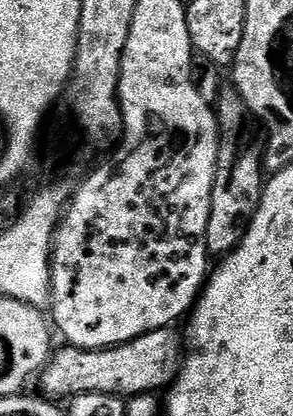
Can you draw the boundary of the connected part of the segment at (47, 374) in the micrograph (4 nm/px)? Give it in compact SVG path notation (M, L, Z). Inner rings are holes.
M171 327L149 331L137 339L127 341L123 345L114 345L108 349L79 349L76 345L64 344L63 349L56 348L52 352L50 361L37 378L37 385L40 385L44 389L42 392L51 399L59 399L55 397L70 399L76 393L114 393L117 397L130 399L138 397L140 393L159 391L155 390L159 388L162 390L173 377L171 364L175 361L175 331Z

